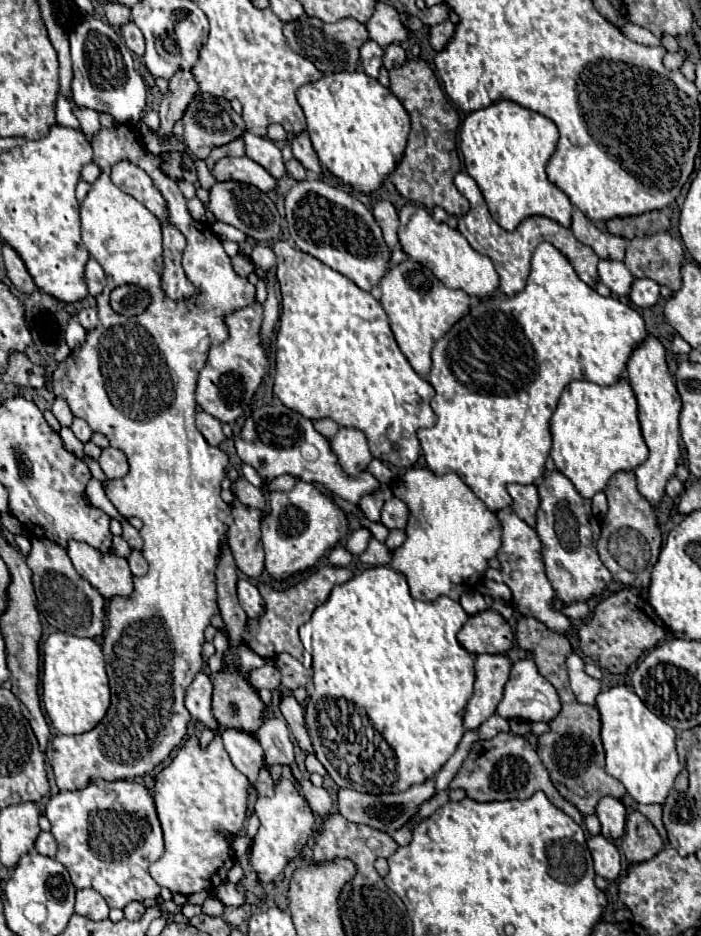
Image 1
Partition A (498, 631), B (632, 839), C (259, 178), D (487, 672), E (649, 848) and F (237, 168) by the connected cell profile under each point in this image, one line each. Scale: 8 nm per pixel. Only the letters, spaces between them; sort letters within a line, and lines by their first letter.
A
B E
C F
D

